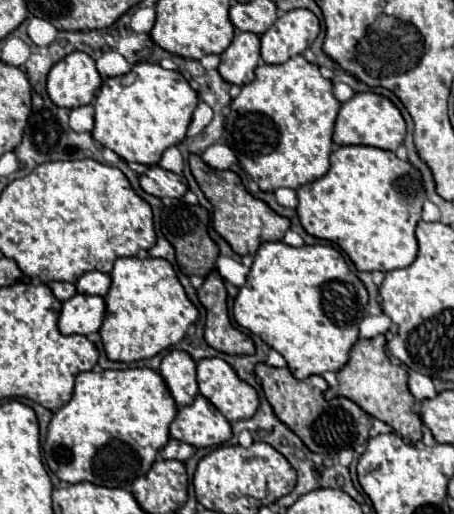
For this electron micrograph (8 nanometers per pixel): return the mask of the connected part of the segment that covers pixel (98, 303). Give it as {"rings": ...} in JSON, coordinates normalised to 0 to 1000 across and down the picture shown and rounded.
{"rings":[[[163,574],[137,589],[128,640],[137,652],[194,652],[220,640],[233,593],[225,578],[211,574]]]}

